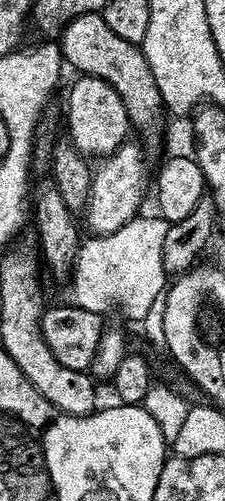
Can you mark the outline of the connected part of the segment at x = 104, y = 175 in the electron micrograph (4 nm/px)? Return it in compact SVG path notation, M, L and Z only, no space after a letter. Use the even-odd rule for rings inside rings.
M126 142L121 144L104 157L101 164L92 169L89 181L89 201L85 203L83 219L90 229L90 233L106 236L119 226L123 226L128 220L133 219L142 211L141 203L145 200L145 156L140 143Z

